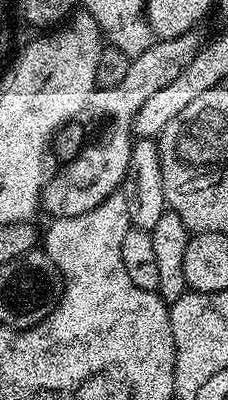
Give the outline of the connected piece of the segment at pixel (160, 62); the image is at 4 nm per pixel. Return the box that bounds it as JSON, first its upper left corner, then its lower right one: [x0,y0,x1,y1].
[41,29,201,219]

